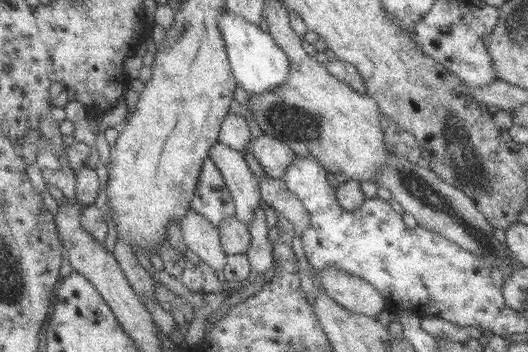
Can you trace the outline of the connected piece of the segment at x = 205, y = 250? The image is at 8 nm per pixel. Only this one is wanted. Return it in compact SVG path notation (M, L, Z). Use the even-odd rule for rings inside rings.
M191 207L181 217L180 230L189 251L193 251L201 261L214 271L224 271L228 255L222 250L220 231L208 218L201 216Z

